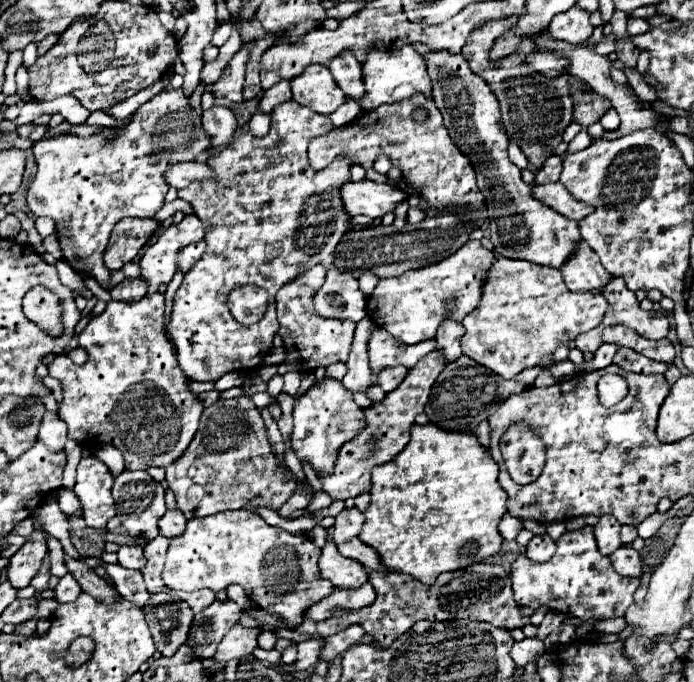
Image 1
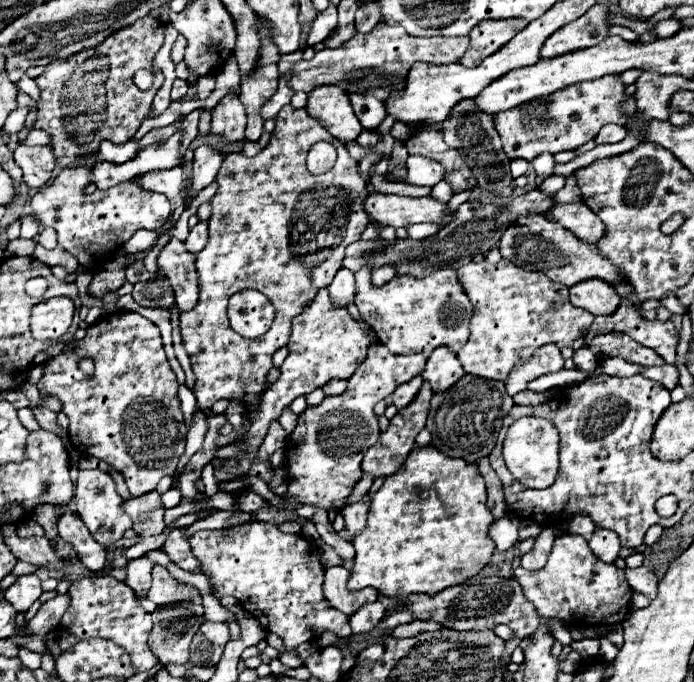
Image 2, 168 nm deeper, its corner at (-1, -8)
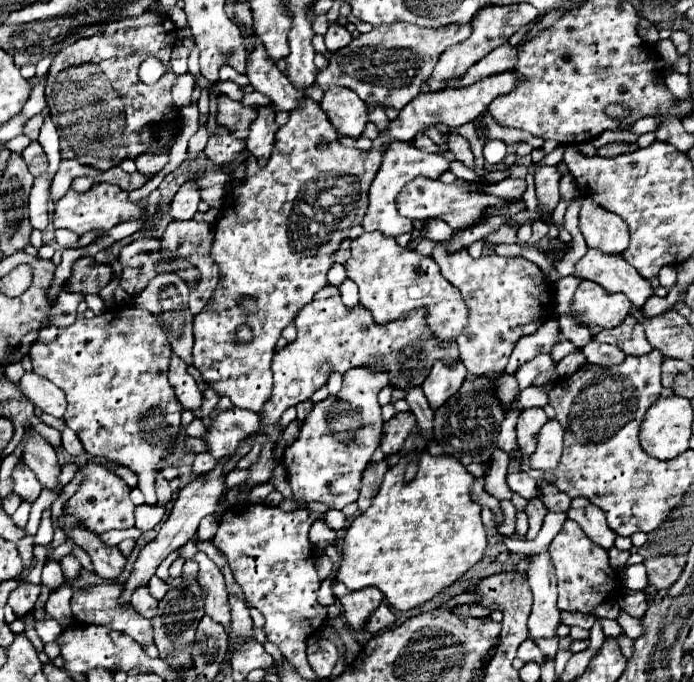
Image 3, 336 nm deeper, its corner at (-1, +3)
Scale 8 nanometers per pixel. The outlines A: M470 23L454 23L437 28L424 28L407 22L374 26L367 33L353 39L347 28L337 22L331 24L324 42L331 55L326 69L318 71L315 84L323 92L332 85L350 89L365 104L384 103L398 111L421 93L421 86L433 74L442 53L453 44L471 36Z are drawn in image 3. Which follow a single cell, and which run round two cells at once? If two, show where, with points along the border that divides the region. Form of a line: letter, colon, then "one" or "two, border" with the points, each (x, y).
A: two, border (353, 40), (345, 47), (332, 53)

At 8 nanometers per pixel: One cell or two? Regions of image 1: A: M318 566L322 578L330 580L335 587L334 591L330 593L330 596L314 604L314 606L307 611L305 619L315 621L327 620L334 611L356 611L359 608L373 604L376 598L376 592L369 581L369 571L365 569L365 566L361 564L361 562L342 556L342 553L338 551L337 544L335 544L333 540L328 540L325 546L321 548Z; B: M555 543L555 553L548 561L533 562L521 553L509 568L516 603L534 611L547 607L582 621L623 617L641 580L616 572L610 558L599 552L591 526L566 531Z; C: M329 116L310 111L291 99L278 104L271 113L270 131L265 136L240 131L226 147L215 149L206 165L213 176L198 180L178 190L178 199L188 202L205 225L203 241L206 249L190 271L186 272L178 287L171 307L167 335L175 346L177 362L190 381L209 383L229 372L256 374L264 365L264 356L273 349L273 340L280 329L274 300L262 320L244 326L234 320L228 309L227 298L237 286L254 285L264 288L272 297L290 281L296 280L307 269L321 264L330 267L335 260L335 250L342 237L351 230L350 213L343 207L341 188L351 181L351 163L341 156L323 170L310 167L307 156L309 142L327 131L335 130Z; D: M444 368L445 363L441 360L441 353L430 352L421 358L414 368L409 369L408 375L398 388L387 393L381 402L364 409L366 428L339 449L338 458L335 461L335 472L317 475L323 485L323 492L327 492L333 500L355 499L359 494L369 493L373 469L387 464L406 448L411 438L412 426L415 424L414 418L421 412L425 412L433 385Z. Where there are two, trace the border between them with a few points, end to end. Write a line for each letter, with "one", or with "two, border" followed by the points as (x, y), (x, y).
A: two, border (369, 581), (366, 581), (360, 587), (350, 589), (335, 587)
B: one
C: one
D: one

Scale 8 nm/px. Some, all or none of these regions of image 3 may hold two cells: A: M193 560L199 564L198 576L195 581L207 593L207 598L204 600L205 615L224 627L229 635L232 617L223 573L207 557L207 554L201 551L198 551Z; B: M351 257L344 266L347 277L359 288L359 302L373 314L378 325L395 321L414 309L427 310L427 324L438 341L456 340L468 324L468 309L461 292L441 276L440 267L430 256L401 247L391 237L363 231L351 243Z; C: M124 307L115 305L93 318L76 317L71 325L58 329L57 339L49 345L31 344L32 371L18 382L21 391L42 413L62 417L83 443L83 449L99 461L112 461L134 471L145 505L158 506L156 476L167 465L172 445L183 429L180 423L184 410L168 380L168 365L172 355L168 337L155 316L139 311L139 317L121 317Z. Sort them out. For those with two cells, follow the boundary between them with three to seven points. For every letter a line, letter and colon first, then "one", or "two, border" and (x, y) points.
A: one
B: one
C: two, border (32, 371), (48, 378), (64, 393), (66, 407), (63, 417)

